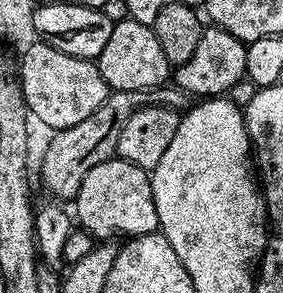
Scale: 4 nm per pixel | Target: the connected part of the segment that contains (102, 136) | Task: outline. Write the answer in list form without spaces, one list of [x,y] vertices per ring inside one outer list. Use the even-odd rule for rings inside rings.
[[[173,84],[157,86],[154,90],[110,90],[104,104],[100,104],[100,108],[96,108],[88,120],[80,120],[80,124],[72,124],[72,128],[57,131],[42,158],[42,182],[50,196],[58,200],[77,198],[80,184],[84,184],[84,176],[88,176],[96,164],[108,162],[115,157],[120,132],[128,116],[138,111],[140,106],[151,104],[169,106],[171,110],[182,112],[187,109],[188,96]]]

